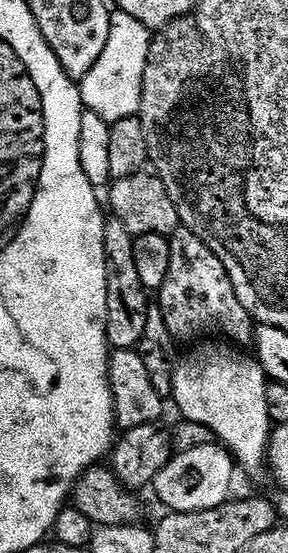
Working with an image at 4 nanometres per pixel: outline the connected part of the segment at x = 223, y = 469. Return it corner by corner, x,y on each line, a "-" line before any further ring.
219,444
185,448
185,453
177,452
168,465
157,475
154,482
155,488
160,488
160,501
165,505
165,510
173,513
197,513
207,509
217,509
229,500
228,492
232,489
232,465
234,458
227,449

